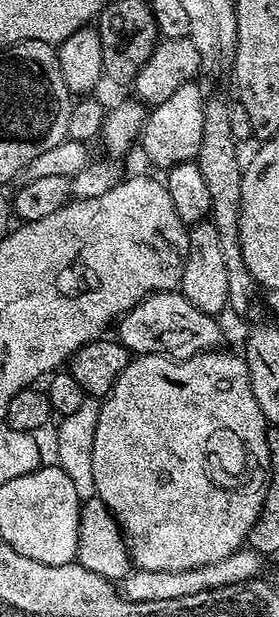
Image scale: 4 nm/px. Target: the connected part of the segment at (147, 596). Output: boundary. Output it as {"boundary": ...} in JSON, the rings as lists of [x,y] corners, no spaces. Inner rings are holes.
{"boundary":[[[241,547],[236,552],[226,555],[209,565],[199,565],[197,569],[182,571],[129,571],[119,582],[119,592],[131,601],[161,601],[162,599],[180,599],[186,595],[201,593],[207,589],[217,589],[223,585],[239,585],[261,576],[261,554],[251,547]]]}

